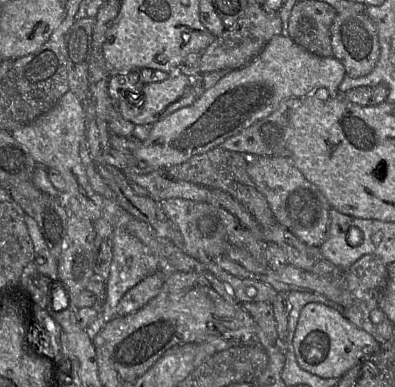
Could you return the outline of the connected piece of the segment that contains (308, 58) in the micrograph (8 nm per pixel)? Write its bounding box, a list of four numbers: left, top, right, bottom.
[132,35,346,170]

